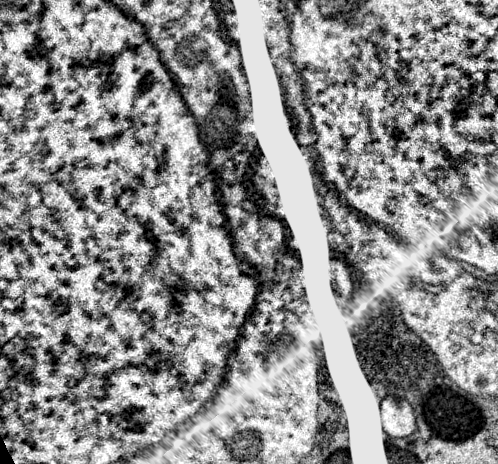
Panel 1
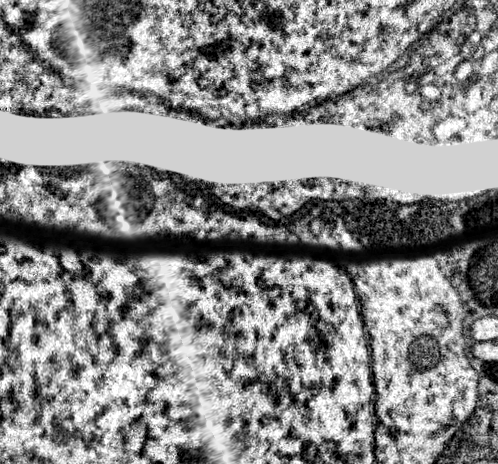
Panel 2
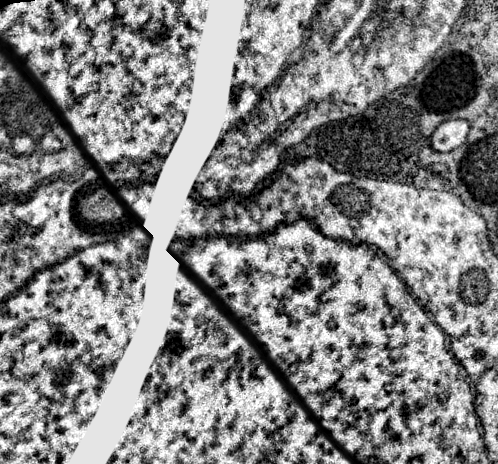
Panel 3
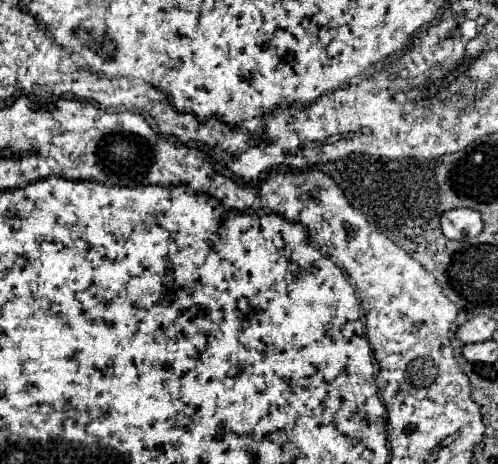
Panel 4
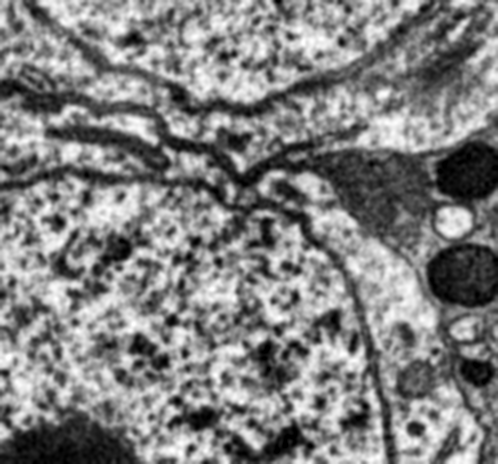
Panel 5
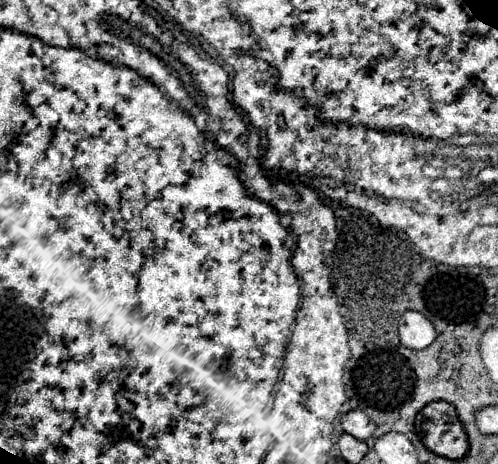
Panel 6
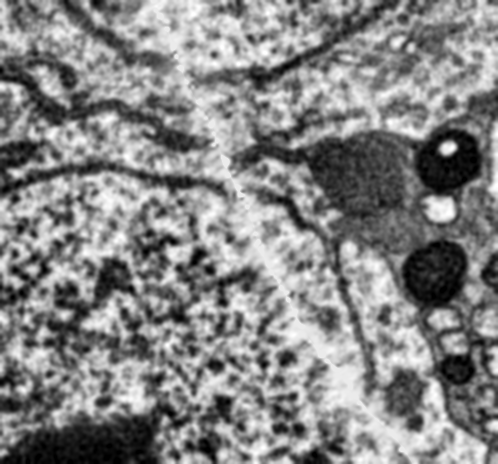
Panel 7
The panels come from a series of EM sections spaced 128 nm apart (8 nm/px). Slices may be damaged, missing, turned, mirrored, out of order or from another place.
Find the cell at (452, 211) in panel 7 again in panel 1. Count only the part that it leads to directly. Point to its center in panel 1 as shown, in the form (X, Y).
(396, 419)

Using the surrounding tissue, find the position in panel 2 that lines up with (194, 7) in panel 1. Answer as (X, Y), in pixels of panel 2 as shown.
(32, 199)

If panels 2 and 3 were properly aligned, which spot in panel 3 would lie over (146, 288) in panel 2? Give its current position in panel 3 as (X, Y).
(213, 332)

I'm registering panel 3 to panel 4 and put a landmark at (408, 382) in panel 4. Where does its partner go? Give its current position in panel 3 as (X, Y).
(465, 310)

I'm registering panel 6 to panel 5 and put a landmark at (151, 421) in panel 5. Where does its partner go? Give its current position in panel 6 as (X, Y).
(67, 337)

